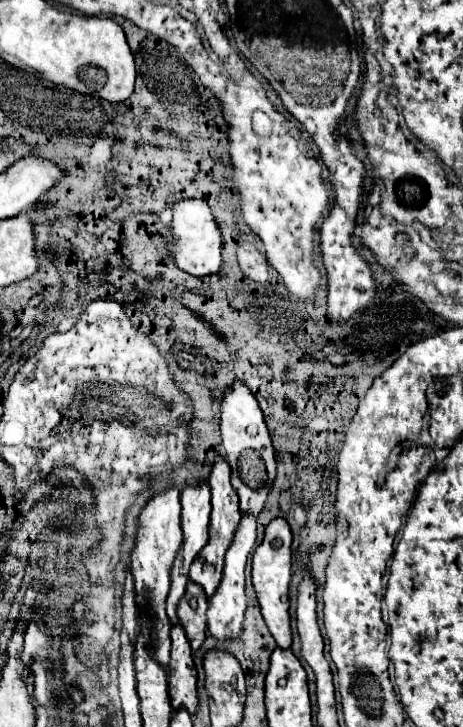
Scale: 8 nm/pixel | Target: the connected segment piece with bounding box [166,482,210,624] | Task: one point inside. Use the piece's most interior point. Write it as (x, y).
(195, 500)

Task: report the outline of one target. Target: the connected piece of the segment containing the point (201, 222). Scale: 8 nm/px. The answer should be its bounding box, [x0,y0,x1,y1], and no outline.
[170,200,222,276]

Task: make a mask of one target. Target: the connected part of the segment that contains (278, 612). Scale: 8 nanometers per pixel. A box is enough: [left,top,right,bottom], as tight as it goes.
[252,518,292,648]

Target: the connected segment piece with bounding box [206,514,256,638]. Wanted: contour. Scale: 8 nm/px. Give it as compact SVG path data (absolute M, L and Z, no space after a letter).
M242 514L240 524L236 528L236 536L234 536L234 540L232 540L228 552L226 552L220 588L216 588L216 592L208 600L208 610L206 610L208 632L214 638L232 638L232 636L240 636L240 632L242 632L242 620L244 620L244 610L246 610L244 566L246 566L250 550L254 548L254 542L256 542L256 518Z

